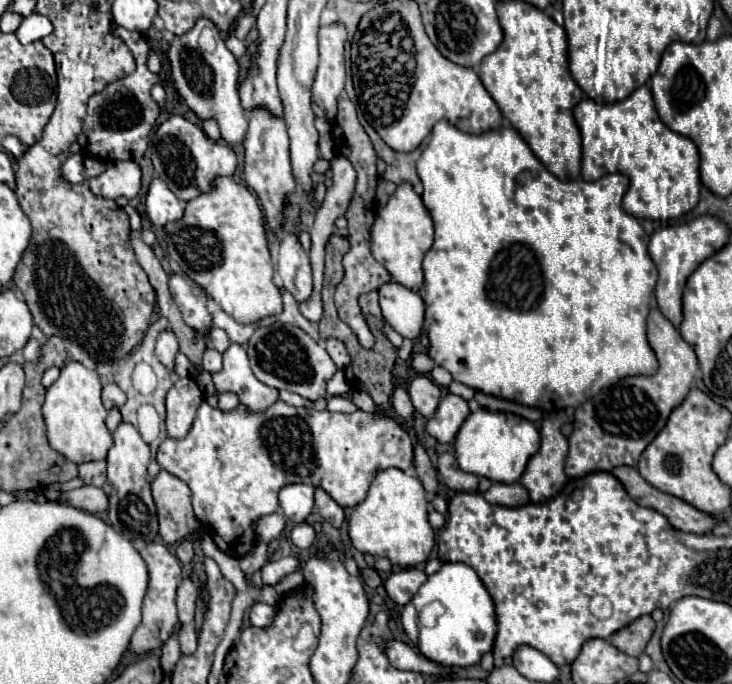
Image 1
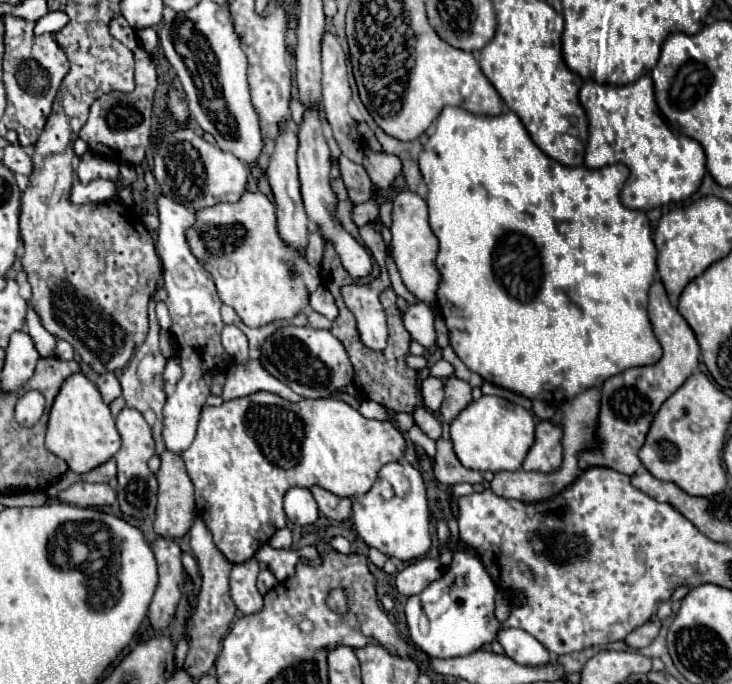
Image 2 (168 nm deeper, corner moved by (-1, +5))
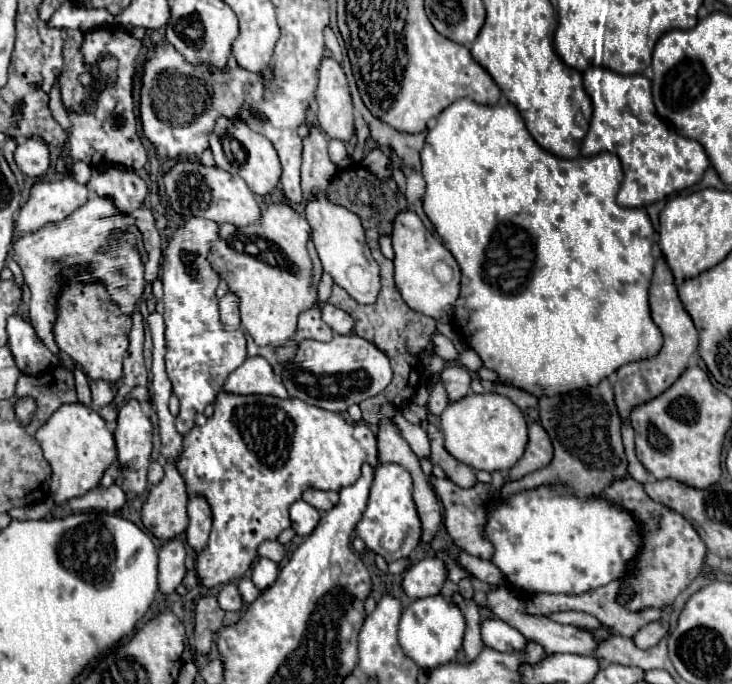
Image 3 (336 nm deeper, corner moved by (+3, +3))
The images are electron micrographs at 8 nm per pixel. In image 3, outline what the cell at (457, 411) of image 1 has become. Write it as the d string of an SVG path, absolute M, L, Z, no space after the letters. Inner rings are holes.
M453 365L453 367L445 367L439 375L439 381L443 383L449 403L455 403L459 399L463 399L469 393L469 385L471 385L471 375L465 367L461 365Z

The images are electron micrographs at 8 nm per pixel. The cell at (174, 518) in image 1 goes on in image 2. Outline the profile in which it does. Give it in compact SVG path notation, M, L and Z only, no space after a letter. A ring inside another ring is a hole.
M163 451L161 455L161 469L157 471L157 481L159 481L159 499L157 499L157 513L155 513L155 533L165 537L165 539L179 539L185 533L189 533L197 509L193 501L193 483L185 471L183 459L177 453Z

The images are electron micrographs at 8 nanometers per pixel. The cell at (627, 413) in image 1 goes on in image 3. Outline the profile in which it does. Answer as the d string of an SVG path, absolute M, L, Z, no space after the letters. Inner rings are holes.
M659 259L655 263L653 281L649 287L649 307L651 307L651 317L653 317L655 325L663 333L663 347L655 357L627 363L617 371L617 375L615 375L617 381L613 385L613 389L615 389L615 405L617 405L621 421L629 421L629 415L635 407L639 407L647 401L653 401L663 391L667 391L687 369L691 355L697 351L697 329L677 297L677 289L671 281L671 273L665 267L663 259Z

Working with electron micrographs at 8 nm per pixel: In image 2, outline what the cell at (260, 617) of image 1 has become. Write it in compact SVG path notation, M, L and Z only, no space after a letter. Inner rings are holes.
M257 559L245 561L243 565L233 565L231 571L231 579L229 579L231 599L235 607L245 615L257 613L263 607L263 595L255 587L257 573L259 573Z

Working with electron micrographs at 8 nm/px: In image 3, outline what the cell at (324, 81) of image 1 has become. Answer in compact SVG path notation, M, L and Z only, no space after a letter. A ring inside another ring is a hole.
M325 57L319 67L317 85L317 121L331 137L349 143L353 129L353 103L349 95L347 77L333 57Z

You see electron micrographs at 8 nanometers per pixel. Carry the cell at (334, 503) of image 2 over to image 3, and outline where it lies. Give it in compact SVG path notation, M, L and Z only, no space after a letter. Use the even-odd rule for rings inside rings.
M307 489L301 497L309 505L313 505L317 511L329 511L339 503L337 491L319 491L319 489Z

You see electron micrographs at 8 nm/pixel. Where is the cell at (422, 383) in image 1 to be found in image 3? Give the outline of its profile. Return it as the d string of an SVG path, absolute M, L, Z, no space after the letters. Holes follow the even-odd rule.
M435 383L435 387L431 389L431 395L429 395L429 405L427 405L427 409L429 409L433 415L441 415L447 405L449 405L449 401L447 401L447 395L445 395L443 385L441 385L441 383Z

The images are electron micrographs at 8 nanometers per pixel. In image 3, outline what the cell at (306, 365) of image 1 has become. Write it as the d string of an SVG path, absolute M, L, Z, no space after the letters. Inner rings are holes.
M335 335L331 341L321 343L315 339L305 339L295 347L291 361L275 363L275 375L281 379L289 395L329 411L343 413L349 405L361 403L377 393L381 393L391 383L391 367L387 357L371 343L361 337Z

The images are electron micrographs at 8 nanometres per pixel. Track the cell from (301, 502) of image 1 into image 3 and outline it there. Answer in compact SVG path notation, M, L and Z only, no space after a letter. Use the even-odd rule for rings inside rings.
M303 499L295 501L291 507L289 507L289 515L291 515L291 527L297 535L303 535L307 537L317 521L319 521L319 511L315 507L311 507L309 503L305 503Z

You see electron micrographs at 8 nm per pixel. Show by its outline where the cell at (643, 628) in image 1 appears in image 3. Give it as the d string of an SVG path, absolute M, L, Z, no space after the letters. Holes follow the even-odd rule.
M661 619L661 621L655 621L655 623L649 623L645 627L641 627L635 635L633 635L633 643L639 647L639 649L649 649L653 645L657 645L669 631L669 621L667 619Z

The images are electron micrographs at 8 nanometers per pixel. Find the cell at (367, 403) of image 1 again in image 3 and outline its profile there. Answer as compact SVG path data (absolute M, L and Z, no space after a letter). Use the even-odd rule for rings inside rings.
M247 357L243 365L239 365L225 379L223 389L235 395L273 395L279 399L287 399L287 389L279 383L279 377L273 373L271 365L263 357Z

